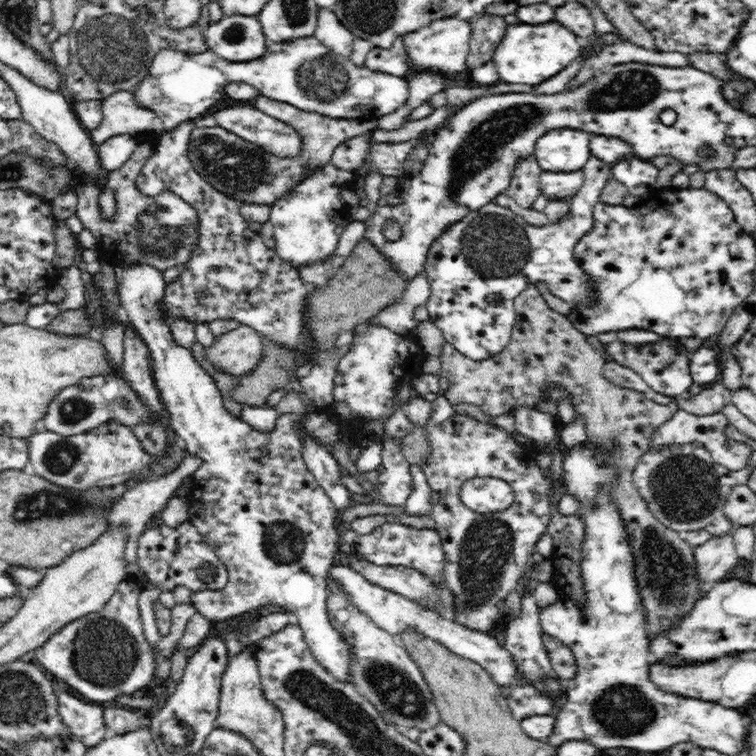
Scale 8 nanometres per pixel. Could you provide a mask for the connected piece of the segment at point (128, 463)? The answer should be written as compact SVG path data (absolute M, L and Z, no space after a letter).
M108 422L86 433L72 436L41 429L28 440L28 470L73 490L113 487L128 480L140 480L150 473L150 466L153 464L151 454L144 451L135 434L118 422Z

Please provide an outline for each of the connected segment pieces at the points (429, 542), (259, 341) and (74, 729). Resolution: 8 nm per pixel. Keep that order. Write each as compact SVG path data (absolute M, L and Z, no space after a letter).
M399 522L384 523L372 534L359 535L357 543L357 554L374 564L410 567L424 573L436 583L444 577L445 554L436 528L415 528Z
M241 324L234 330L215 336L213 341L203 348L203 357L210 366L214 366L219 372L235 375L250 373L258 365L263 354L264 337L254 328Z
M68 693L57 696L60 719L75 739L92 748L108 735L103 713L105 708L76 698Z

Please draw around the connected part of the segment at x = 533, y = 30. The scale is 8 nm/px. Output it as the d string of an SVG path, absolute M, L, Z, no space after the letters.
M544 22L538 26L509 24L504 38L497 43L492 62L498 68L504 83L540 84L568 66L580 52L578 36L560 22Z

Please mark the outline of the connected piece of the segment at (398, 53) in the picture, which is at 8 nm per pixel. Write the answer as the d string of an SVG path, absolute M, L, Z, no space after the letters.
M398 36L388 50L378 47L371 49L365 65L376 72L407 78L410 75L410 59L407 58L406 46L403 45L403 36Z

